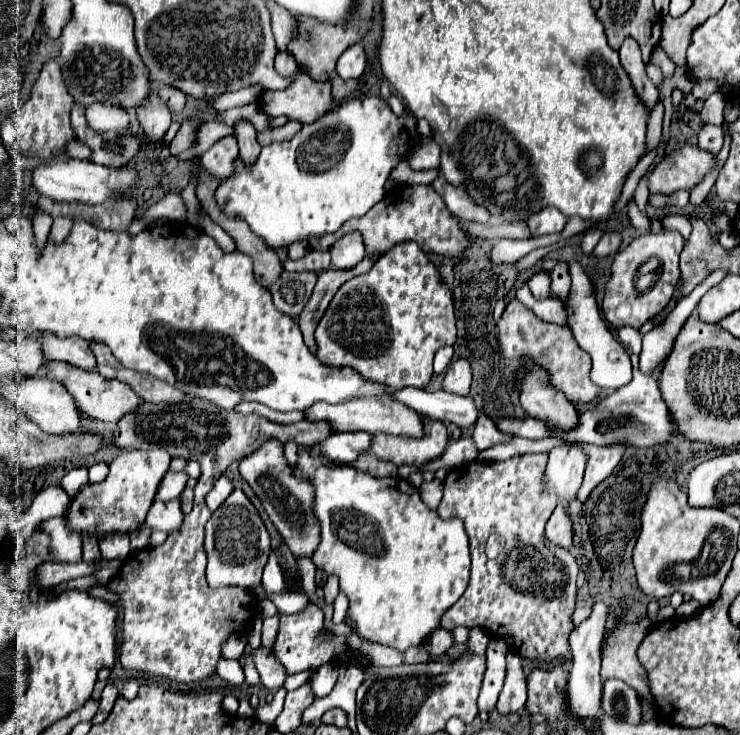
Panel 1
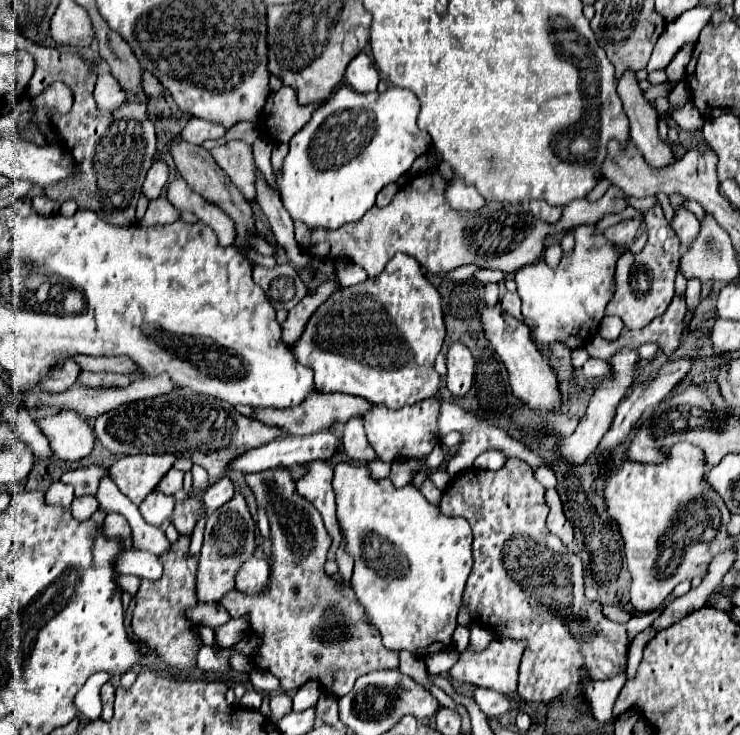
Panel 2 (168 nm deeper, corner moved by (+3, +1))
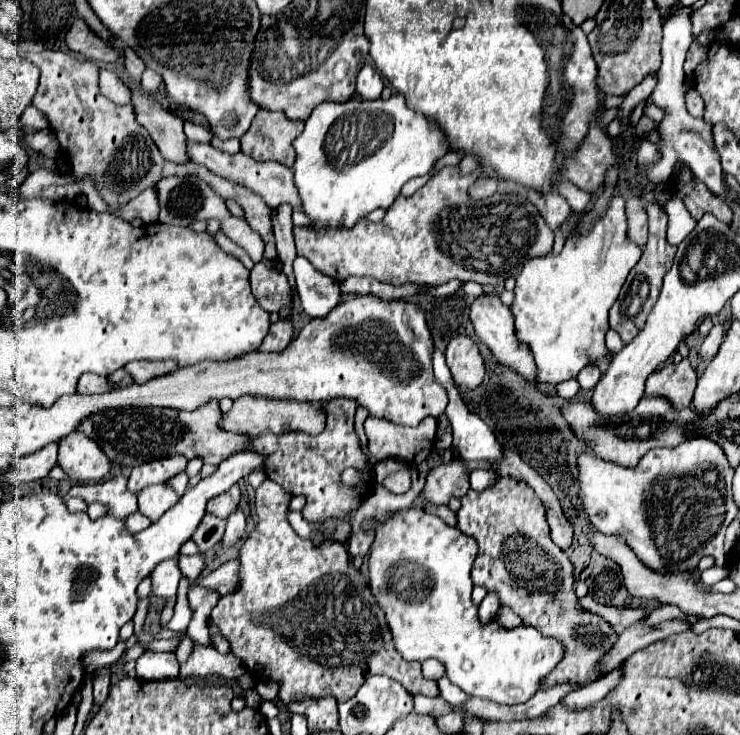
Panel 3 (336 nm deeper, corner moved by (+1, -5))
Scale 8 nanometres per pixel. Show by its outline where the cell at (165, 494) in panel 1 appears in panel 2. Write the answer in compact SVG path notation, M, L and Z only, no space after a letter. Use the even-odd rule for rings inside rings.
M170 469L162 481L158 483L158 489L164 493L164 495L176 495L178 491L182 491L182 479L184 479L184 473L178 471L178 469Z

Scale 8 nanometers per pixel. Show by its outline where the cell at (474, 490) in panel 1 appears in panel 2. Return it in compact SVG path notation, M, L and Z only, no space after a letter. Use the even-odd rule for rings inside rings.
M508 459L502 469L488 471L470 467L456 477L444 489L440 511L448 517L464 517L472 531L472 557L474 567L468 577L462 605L468 607L470 617L492 631L496 639L514 639L526 641L520 677L518 677L518 695L524 701L550 701L558 697L568 687L578 681L578 667L586 667L592 679L610 679L618 671L626 669L628 661L628 631L624 623L614 623L600 613L600 603L590 603L584 597L584 579L582 579L582 561L570 553L564 543L550 535L546 529L546 487L536 479L534 469L522 459Z

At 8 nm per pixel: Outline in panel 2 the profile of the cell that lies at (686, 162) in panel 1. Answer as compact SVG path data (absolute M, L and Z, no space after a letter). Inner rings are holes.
M632 69L622 73L618 81L618 95L630 119L630 137L638 151L644 155L644 161L656 169L674 163L676 155L672 147L658 135L658 113L654 105L644 97L644 91L640 89Z

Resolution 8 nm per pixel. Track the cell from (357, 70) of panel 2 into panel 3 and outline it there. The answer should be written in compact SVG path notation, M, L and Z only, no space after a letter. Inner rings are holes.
M364 65L358 75L358 95L362 99L378 99L382 89L384 89L382 77L376 73L374 67Z

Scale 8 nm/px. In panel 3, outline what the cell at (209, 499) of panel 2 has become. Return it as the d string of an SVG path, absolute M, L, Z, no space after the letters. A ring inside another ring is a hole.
M234 485L234 487L230 487L230 491L210 499L210 503L206 505L206 511L220 519L226 519L232 511L236 511L238 501L240 501L240 489L238 489L238 485Z

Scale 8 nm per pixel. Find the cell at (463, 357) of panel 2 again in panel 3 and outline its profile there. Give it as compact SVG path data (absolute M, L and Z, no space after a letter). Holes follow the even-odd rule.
M454 337L446 347L446 363L462 391L472 391L482 383L484 377L484 359L480 355L478 345L466 337Z

